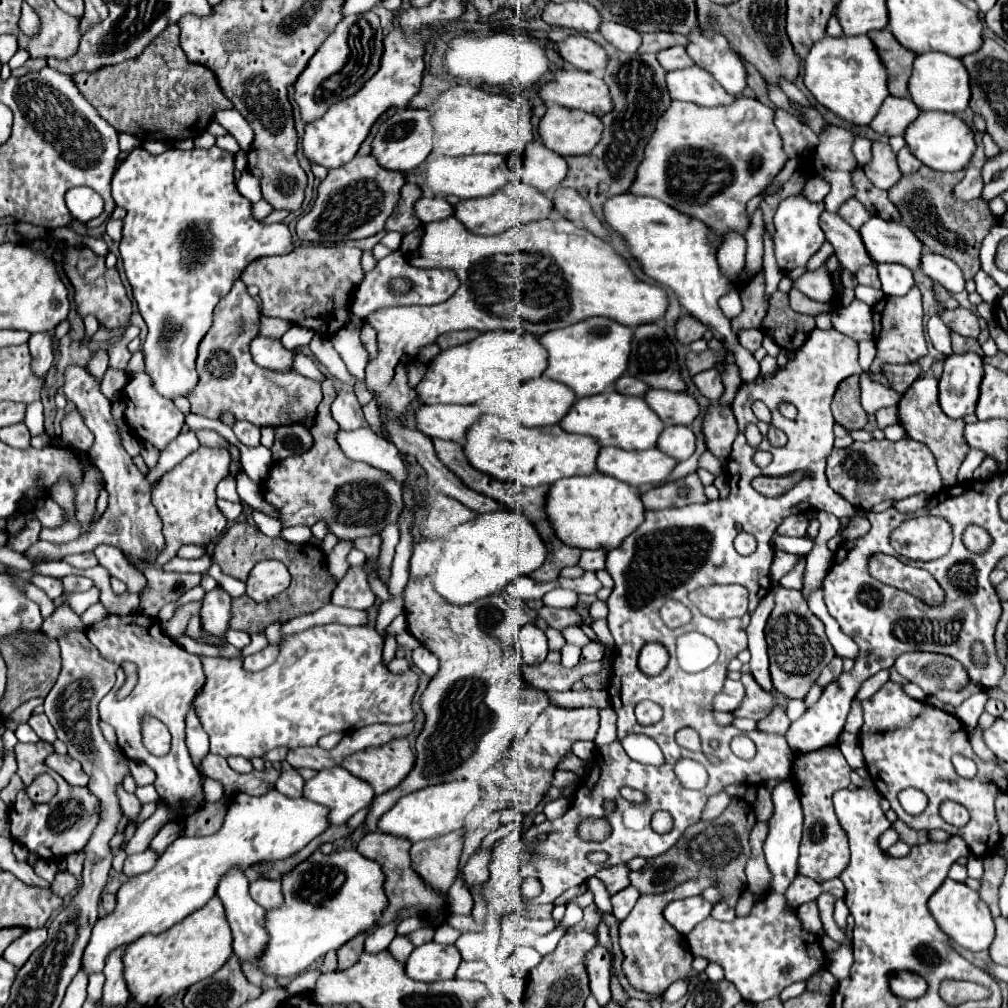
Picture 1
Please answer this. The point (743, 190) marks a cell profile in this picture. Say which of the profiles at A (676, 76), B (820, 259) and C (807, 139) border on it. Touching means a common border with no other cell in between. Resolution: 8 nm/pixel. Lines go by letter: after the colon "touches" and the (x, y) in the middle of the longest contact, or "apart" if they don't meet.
A: touches (705, 106)
B: apart
C: touches (780, 135)

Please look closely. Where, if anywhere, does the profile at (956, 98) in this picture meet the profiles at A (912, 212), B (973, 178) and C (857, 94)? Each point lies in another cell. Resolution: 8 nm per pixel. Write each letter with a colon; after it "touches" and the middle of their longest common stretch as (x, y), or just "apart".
A: apart
B: apart
C: apart

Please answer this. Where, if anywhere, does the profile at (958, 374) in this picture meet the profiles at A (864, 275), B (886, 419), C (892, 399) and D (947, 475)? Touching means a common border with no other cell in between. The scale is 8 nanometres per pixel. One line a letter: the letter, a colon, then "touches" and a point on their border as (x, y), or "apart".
A: apart
B: apart
C: apart
D: touches (941, 408)

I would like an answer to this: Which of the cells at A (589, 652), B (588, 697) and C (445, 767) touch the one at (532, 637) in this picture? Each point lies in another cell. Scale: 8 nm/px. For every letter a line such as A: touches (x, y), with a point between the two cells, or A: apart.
A: apart
B: apart
C: touches (517, 634)

